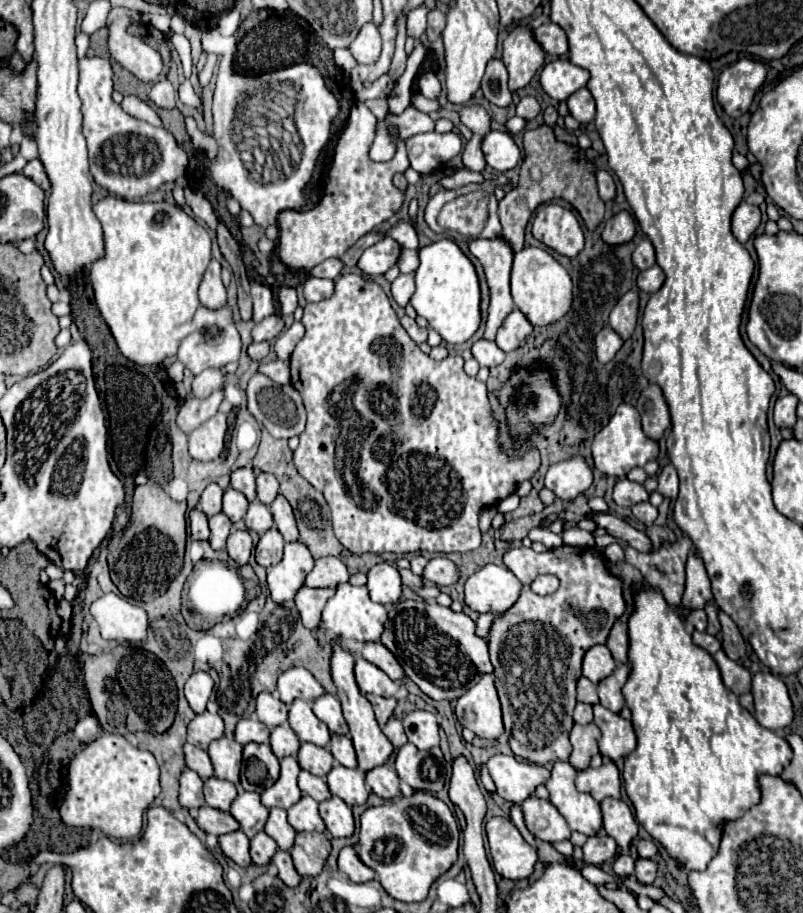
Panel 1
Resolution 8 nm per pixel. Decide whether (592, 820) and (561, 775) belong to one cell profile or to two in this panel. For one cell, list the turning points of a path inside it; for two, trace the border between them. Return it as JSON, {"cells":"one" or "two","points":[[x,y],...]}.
{"cells":"one","points":[[586,817]]}

